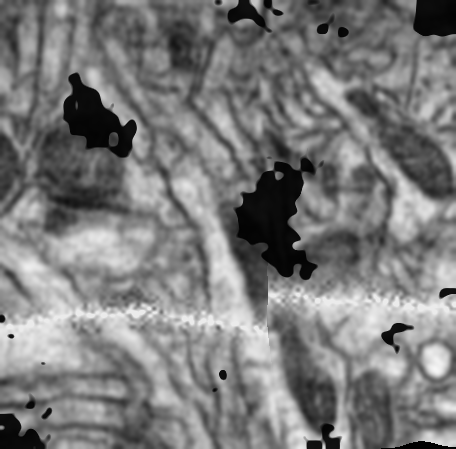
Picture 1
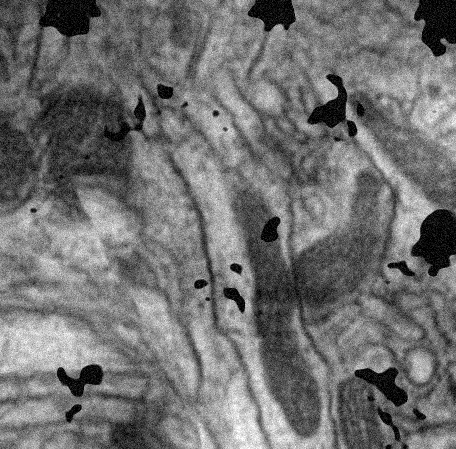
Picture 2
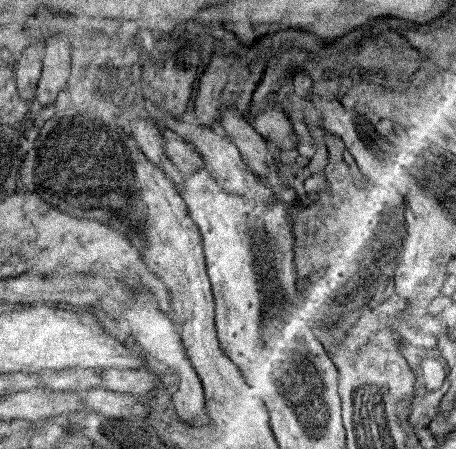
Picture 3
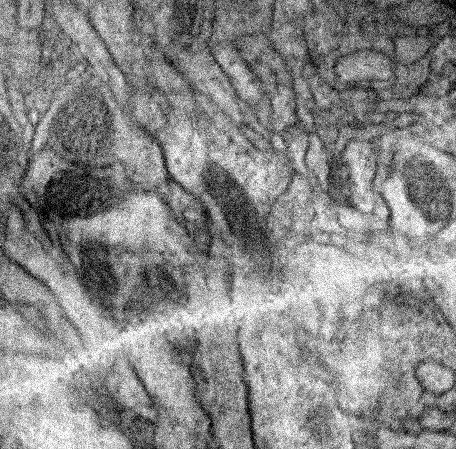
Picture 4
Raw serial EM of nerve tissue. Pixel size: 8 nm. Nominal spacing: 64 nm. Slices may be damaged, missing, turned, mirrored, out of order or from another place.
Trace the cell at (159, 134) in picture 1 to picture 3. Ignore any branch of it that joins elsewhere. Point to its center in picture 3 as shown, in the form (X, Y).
(187, 158)

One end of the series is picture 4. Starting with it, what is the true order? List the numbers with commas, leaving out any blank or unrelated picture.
4, 1, 2, 3

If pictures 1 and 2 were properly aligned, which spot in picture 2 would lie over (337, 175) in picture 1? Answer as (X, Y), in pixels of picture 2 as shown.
(342, 179)

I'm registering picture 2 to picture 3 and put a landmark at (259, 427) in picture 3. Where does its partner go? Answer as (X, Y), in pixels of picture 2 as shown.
(250, 422)

